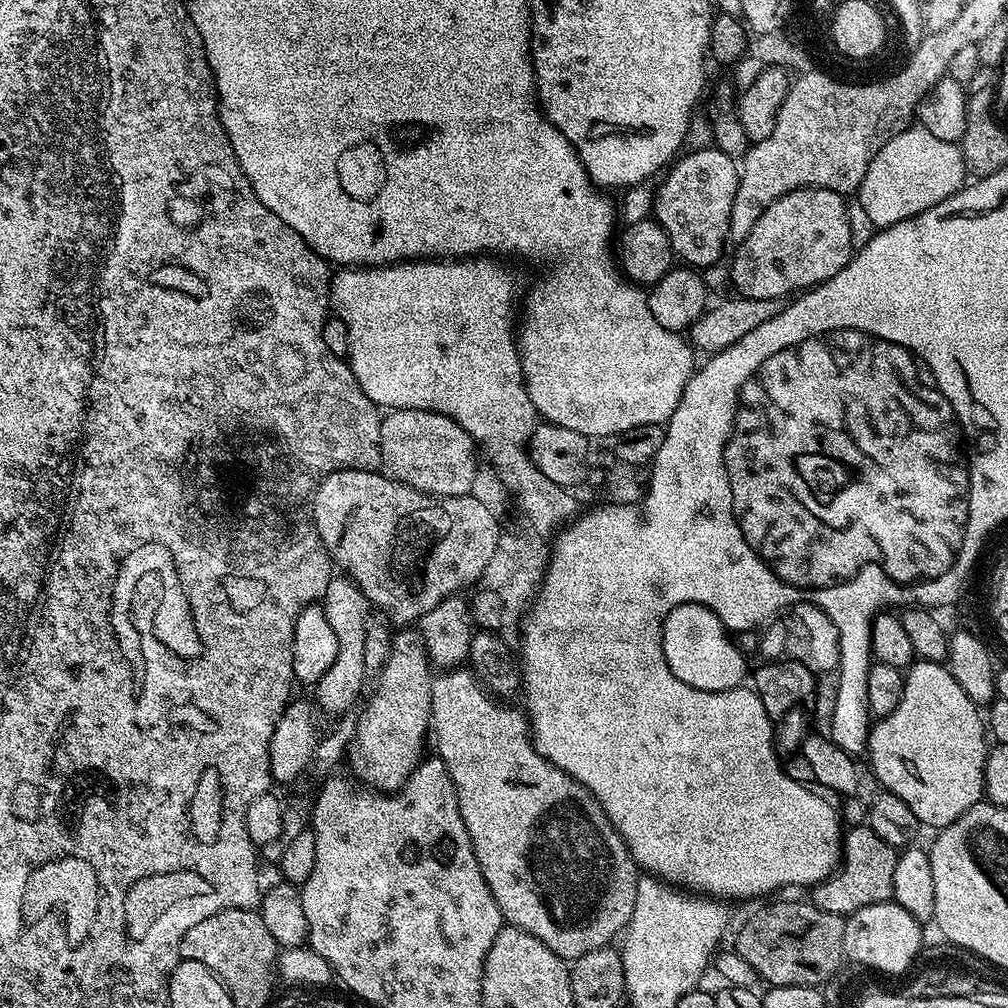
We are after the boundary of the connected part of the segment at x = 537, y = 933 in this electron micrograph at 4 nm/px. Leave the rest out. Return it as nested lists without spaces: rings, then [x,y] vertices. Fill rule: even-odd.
[[[457,666],[451,670],[444,670],[432,682],[432,722],[431,735],[436,736],[435,755],[446,766],[450,778],[454,782],[454,790],[458,794],[458,810],[462,814],[462,822],[466,822],[466,834],[470,834],[470,842],[474,846],[474,854],[480,863],[482,874],[486,878],[486,886],[494,894],[494,902],[498,902],[500,912],[505,921],[513,928],[526,930],[554,950],[560,959],[571,962],[582,958],[582,954],[590,954],[590,950],[607,948],[613,943],[612,939],[619,937],[627,929],[630,914],[634,914],[636,901],[636,881],[638,869],[635,860],[628,853],[624,840],[616,833],[616,828],[608,821],[608,815],[602,806],[587,790],[581,786],[580,781],[570,778],[558,766],[554,766],[532,744],[532,734],[528,717],[519,707],[511,708],[511,703],[501,702],[492,695],[476,678],[473,671],[464,666]]]

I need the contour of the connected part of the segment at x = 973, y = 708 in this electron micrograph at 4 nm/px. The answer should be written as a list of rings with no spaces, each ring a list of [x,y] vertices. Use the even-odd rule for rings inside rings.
[[[917,659],[907,669],[902,690],[902,702],[894,714],[879,717],[871,725],[866,749],[867,763],[875,774],[879,787],[886,792],[898,794],[910,810],[920,819],[921,825],[939,830],[950,826],[966,810],[981,803],[984,796],[984,758],[988,754],[989,745],[986,740],[986,724],[982,719],[981,709],[954,682],[947,667],[943,663],[935,664],[929,660]]]

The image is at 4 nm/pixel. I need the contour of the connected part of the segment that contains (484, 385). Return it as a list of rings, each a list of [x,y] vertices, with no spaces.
[[[425,258],[422,260],[409,260],[394,264],[382,264],[379,266],[344,266],[340,272],[330,280],[330,308],[334,315],[342,322],[346,322],[348,331],[348,364],[352,367],[354,378],[358,378],[358,386],[377,406],[384,410],[409,408],[410,410],[430,410],[438,414],[446,414],[446,418],[452,418],[470,434],[476,441],[479,451],[488,455],[487,463],[491,465],[495,473],[500,477],[503,487],[513,496],[516,495],[516,504],[520,508],[529,508],[532,511],[534,525],[541,530],[551,529],[557,531],[565,522],[571,521],[577,515],[576,500],[571,491],[555,485],[538,470],[532,457],[528,455],[527,442],[536,429],[538,417],[534,402],[530,402],[530,394],[524,385],[524,371],[520,365],[520,349],[518,336],[514,329],[518,324],[518,296],[516,300],[516,284],[512,276],[499,264],[496,258]]]

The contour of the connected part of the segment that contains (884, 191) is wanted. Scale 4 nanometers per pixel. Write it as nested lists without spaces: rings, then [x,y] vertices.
[[[909,126],[891,136],[874,154],[858,189],[858,202],[870,217],[873,229],[889,228],[906,218],[914,218],[930,206],[938,206],[966,183],[964,159],[959,143],[942,142],[930,130]]]

